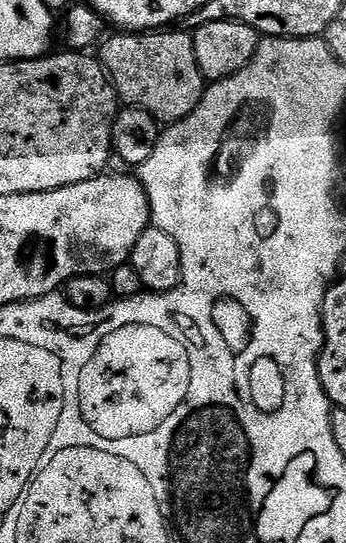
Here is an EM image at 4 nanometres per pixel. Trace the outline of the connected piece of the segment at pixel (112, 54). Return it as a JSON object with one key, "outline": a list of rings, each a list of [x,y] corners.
{"outline":[[[177,30],[113,34],[117,36],[106,39],[99,53],[101,66],[118,97],[128,107],[143,109],[165,126],[187,118],[199,106],[207,87],[199,62],[195,62],[192,35],[185,30],[173,31]]]}

